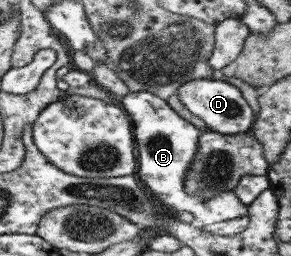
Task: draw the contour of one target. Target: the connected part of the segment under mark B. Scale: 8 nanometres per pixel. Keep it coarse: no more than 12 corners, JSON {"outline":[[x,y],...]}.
{"outline":[[130,91],[135,174],[201,227],[248,215],[235,189],[187,195],[201,130],[165,99]]}

